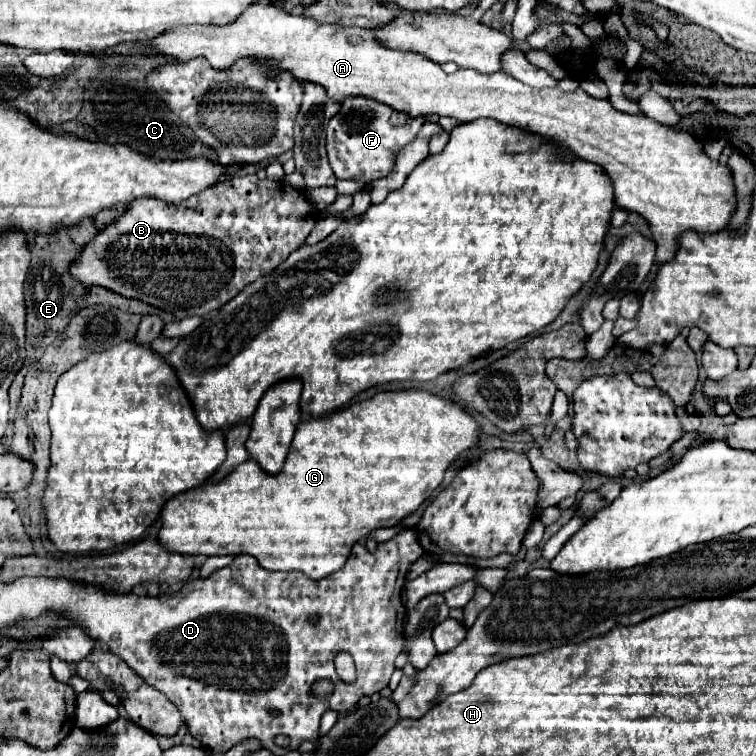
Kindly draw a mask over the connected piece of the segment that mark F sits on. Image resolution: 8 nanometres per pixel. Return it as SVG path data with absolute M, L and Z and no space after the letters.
M347 97L341 103L339 113L335 113L327 125L327 155L329 155L329 165L335 173L335 177L357 181L363 185L369 185L375 179L387 177L395 167L397 155L401 153L401 149L405 145L415 141L423 123L425 123L425 117L409 117L409 115L389 109L389 105L381 105L379 101L373 101L369 97Z

